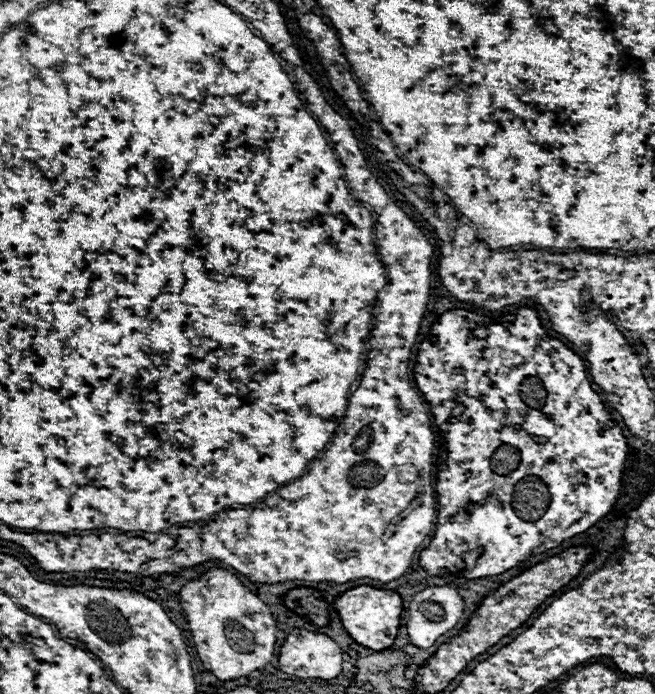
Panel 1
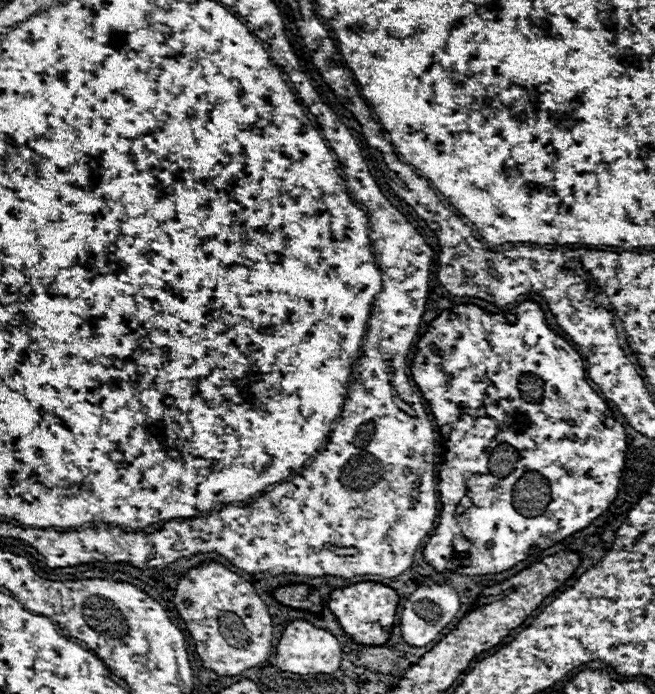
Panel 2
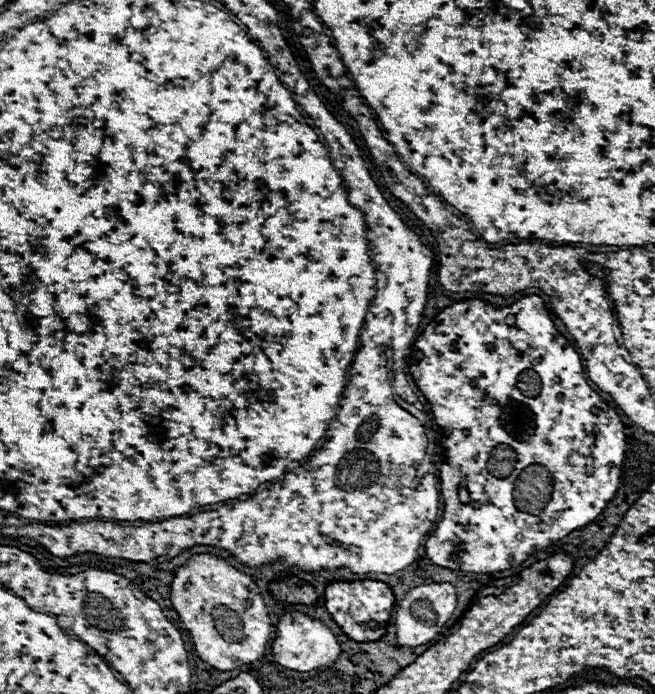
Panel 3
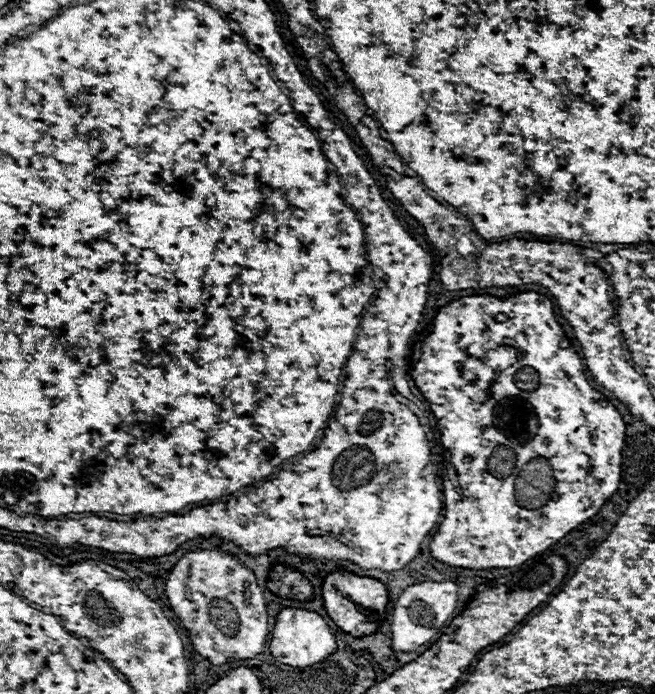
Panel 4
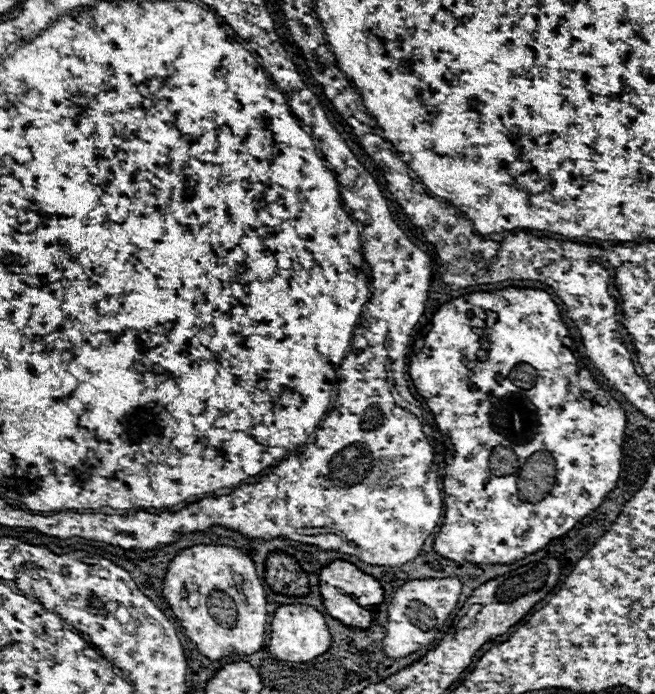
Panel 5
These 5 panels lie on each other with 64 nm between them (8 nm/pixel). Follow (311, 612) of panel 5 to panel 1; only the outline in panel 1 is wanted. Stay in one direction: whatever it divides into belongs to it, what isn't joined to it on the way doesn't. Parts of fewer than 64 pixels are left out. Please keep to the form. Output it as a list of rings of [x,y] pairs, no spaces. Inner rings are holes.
[[[294,628],[280,646],[278,666],[298,678],[336,678],[342,672],[342,650],[326,634]]]

